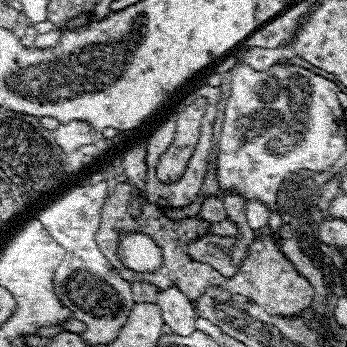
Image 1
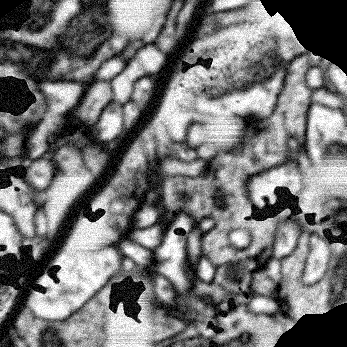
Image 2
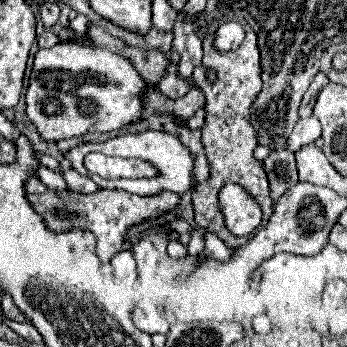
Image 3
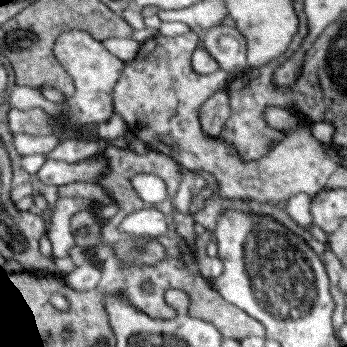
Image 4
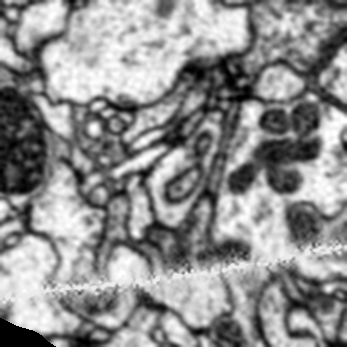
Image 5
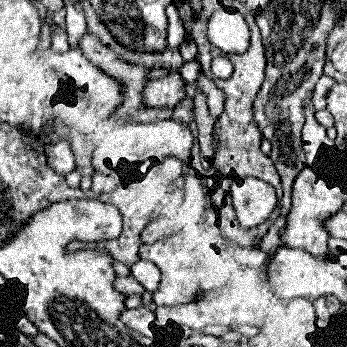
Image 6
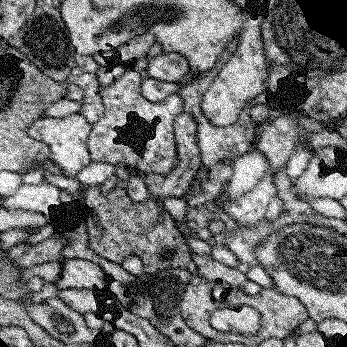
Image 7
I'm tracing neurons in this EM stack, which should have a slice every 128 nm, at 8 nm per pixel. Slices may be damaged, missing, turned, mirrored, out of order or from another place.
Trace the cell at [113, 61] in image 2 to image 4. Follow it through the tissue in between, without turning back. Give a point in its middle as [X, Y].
[323, 131]

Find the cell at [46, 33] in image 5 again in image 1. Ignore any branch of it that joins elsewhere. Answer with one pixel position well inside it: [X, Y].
[50, 39]

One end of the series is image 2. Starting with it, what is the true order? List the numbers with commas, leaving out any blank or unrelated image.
2, 4, 7, 6, 3, 1, 5

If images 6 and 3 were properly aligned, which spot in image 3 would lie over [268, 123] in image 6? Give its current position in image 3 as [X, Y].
[255, 131]

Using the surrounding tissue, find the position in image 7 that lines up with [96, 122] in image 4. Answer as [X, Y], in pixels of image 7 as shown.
[84, 181]

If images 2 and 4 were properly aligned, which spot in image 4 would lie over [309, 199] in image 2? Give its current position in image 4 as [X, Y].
[138, 310]

